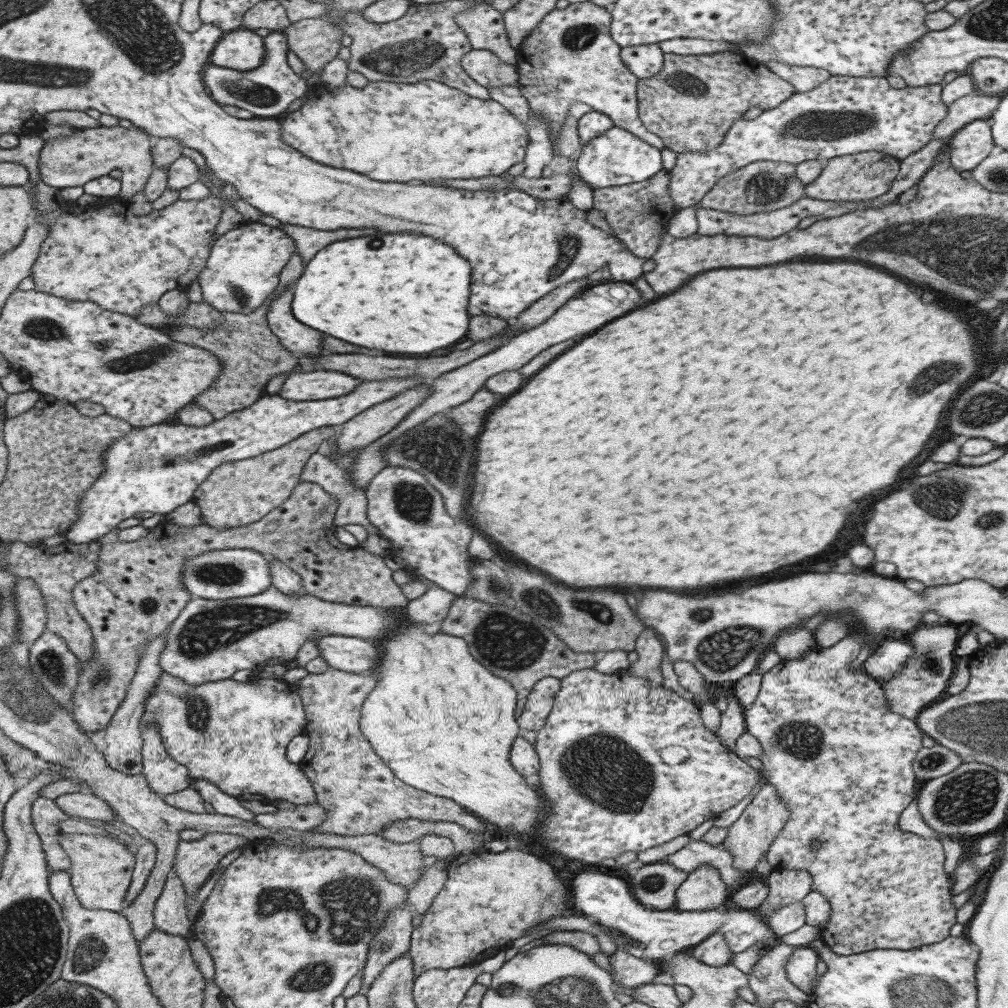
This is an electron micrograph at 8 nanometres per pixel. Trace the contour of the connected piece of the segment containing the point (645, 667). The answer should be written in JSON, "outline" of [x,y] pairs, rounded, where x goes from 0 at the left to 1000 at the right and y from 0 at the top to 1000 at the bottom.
{"outline":[[[638,624],[630,634],[628,645],[632,649],[632,654],[623,659],[620,666],[624,666],[628,671],[642,674],[644,680],[656,680],[658,672],[655,657],[658,641],[656,635],[652,634],[652,628],[648,624]]]}

